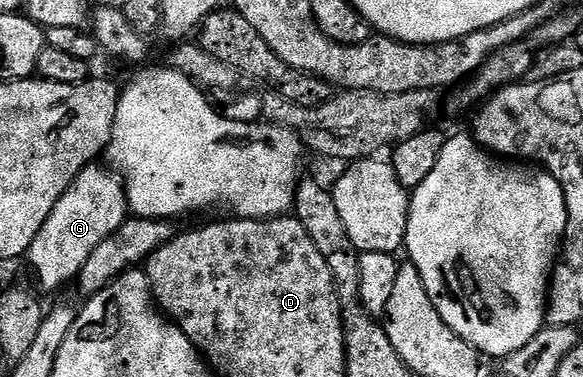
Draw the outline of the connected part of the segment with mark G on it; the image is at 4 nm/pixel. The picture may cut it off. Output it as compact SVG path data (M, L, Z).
M91 165L78 174L64 197L56 201L56 209L48 213L48 221L44 221L44 229L36 233L36 241L32 241L28 260L39 285L46 291L54 291L65 283L73 284L88 257L127 221L126 184L122 176L109 166L98 166Z

